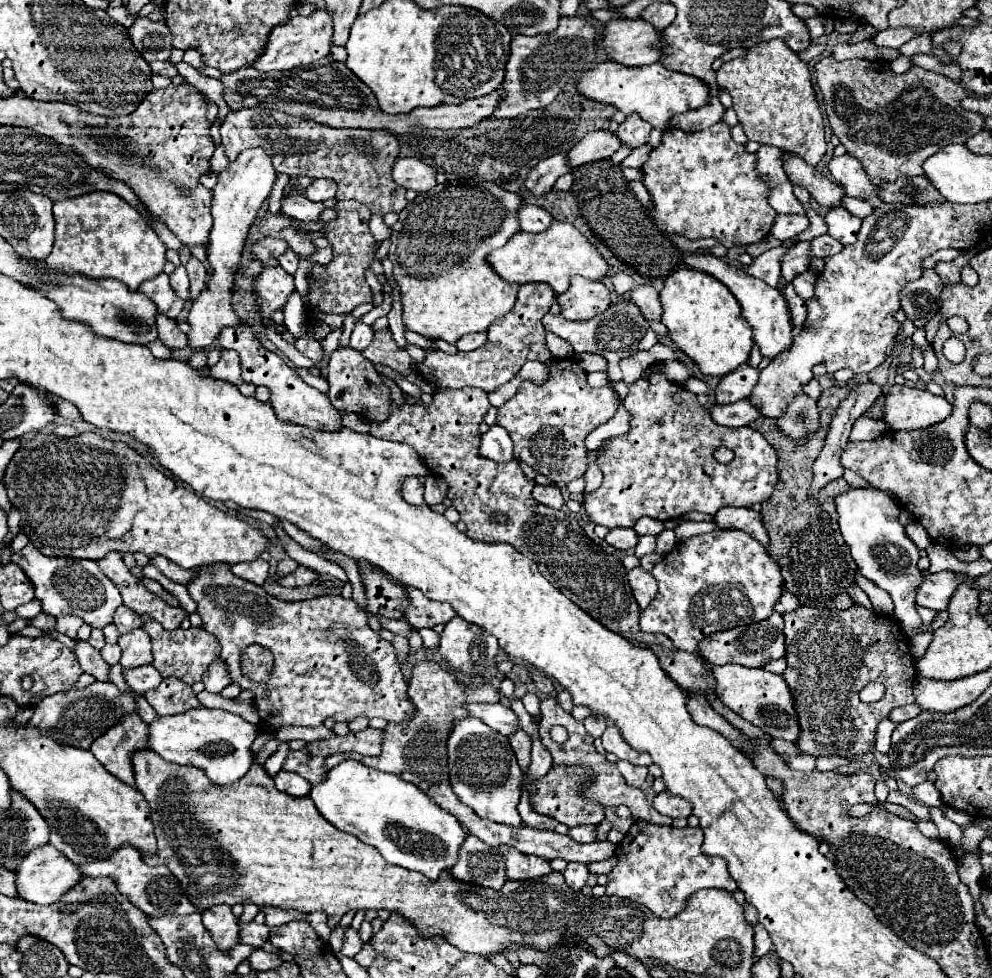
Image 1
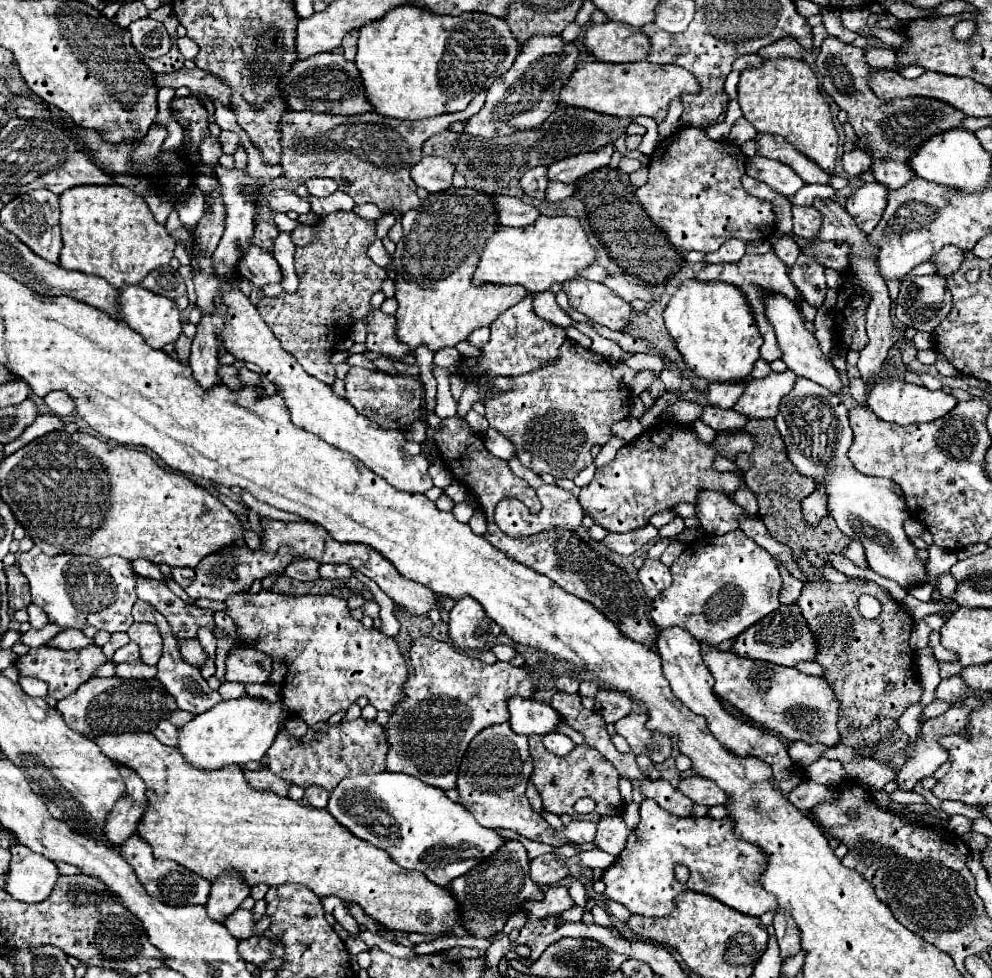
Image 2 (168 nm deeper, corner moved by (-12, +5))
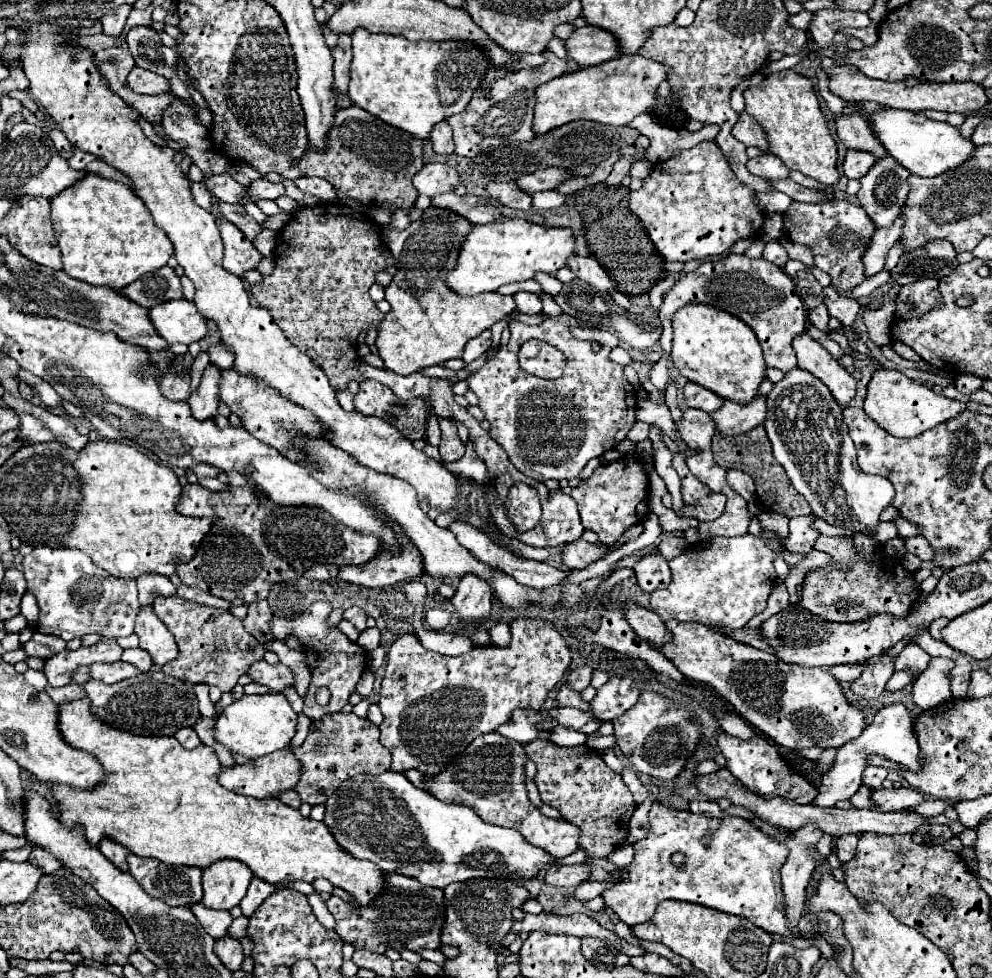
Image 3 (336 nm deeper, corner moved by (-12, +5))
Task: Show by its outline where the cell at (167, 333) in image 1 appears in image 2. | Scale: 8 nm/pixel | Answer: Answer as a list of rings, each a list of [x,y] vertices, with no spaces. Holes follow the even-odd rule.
[[[185,333],[175,341],[175,351],[177,351],[177,357],[179,357],[181,363],[187,363],[189,361],[189,355],[191,355],[191,339]]]

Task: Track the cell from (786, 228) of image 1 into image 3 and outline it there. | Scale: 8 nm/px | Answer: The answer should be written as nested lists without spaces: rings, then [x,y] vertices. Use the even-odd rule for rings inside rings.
[[[793,201],[783,213],[785,235],[793,243],[801,243],[813,249],[815,265],[831,275],[831,287],[837,293],[849,293],[865,281],[863,277],[863,247],[867,239],[877,231],[877,227],[867,219],[863,207],[851,201],[831,201],[831,203],[799,203]]]

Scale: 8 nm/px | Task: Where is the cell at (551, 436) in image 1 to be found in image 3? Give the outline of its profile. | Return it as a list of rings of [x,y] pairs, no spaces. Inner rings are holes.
[[[545,315],[541,325],[523,325],[521,321],[509,321],[511,339],[507,345],[501,345],[499,351],[475,373],[467,379],[469,389],[479,397],[479,407],[485,413],[485,419],[491,423],[489,435],[507,451],[509,461],[527,477],[535,481],[547,481],[547,479],[575,479],[579,471],[591,461],[593,457],[601,457],[605,451],[613,449],[619,441],[625,439],[629,429],[635,423],[635,387],[625,379],[623,367],[613,363],[609,359],[611,347],[601,345],[599,351],[591,349],[591,341],[581,341],[571,335],[571,327],[595,327],[591,323],[579,321],[577,317],[569,315]],[[529,337],[547,341],[555,345],[565,357],[567,367],[563,375],[555,381],[537,379],[535,375],[527,375],[519,367],[517,351],[521,343],[525,343]]]

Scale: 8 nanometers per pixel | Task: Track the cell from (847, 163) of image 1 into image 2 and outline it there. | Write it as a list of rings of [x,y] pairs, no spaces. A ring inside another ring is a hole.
[[[853,149],[853,151],[849,151],[849,153],[843,155],[843,169],[851,177],[869,171],[869,167],[871,167],[871,157],[869,157],[869,153],[865,153],[861,149]]]

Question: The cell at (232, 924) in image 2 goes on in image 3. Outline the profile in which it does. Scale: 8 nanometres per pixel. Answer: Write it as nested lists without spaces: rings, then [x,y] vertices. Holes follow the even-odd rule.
[[[195,903],[189,905],[189,909],[193,911],[193,915],[199,919],[201,927],[213,937],[213,939],[223,939],[227,937],[227,929],[231,925],[231,915],[229,911],[215,911],[209,907],[203,907],[203,903]]]

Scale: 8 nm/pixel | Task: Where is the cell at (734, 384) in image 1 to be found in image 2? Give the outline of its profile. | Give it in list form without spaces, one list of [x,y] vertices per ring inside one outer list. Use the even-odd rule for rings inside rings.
[[[747,381],[711,383],[711,387],[707,391],[707,401],[709,401],[709,405],[717,405],[717,407],[723,407],[723,409],[729,409],[743,395],[745,387],[747,387]]]

